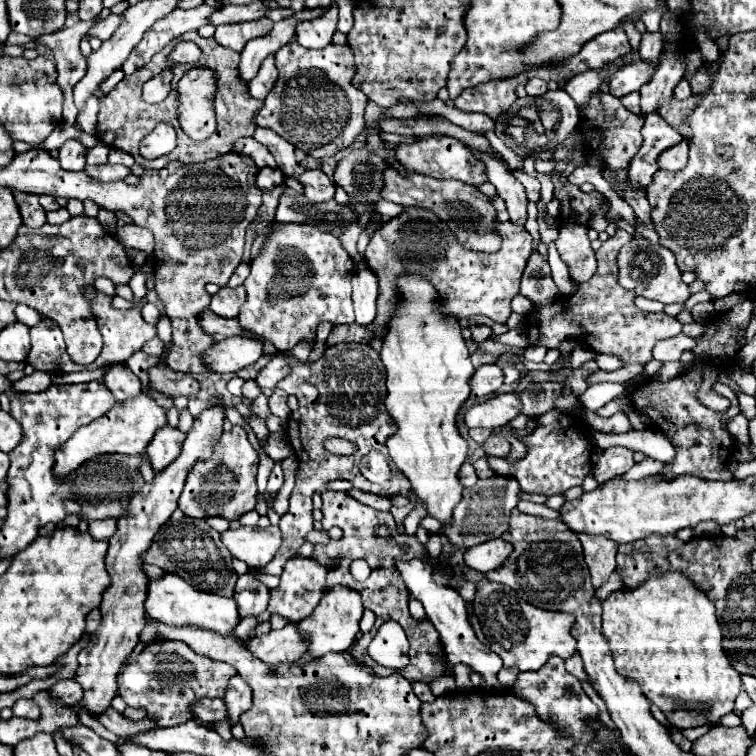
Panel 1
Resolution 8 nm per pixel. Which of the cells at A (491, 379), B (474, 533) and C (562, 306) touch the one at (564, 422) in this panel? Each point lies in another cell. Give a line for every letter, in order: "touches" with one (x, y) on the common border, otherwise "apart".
A: apart
B: touches (514, 477)
C: apart

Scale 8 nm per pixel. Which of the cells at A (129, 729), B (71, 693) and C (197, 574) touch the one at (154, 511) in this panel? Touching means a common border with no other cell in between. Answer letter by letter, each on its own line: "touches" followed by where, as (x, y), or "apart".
A: touches (104, 712)
B: touches (80, 687)
C: touches (152, 541)

